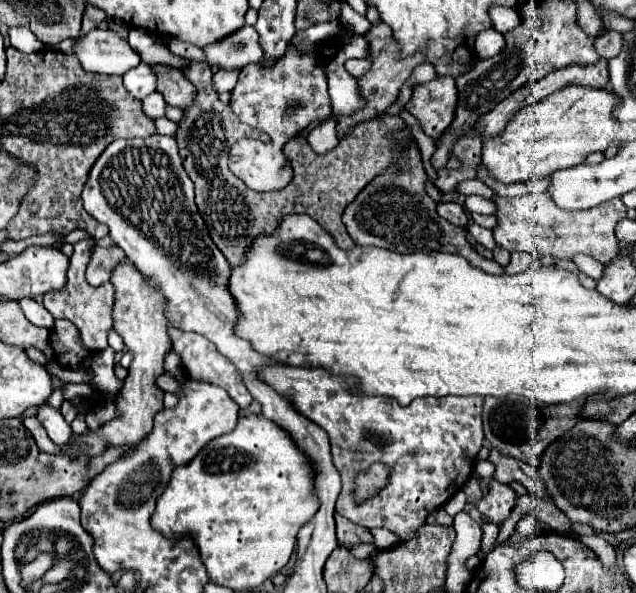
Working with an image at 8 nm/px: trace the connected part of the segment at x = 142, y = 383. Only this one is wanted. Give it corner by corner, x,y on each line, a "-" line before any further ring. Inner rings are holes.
129,259
115,265
115,271
111,273
111,283
115,287
115,307
113,307
115,325
113,325
113,329
123,337
127,349
133,353
133,361
129,365
129,375
123,381
123,387
117,395
117,417
107,421
105,425
101,425
95,431
87,431
83,435
73,433
71,443
67,443
67,447
55,447
55,443
51,443
47,431
35,417
23,419
23,425
31,431
37,447
45,453
53,453
53,455
59,453
59,455
77,459
79,455
97,457
97,455
105,453
107,447
113,447
113,445
135,447
153,429
155,415
159,411
163,411
165,393
163,393
163,389
157,387
155,379
165,373
165,369
163,369
165,357
173,349
173,341
169,337
171,323
167,323
167,315
163,311
163,295
159,295
159,291
155,291
155,287
151,287
147,283
147,279
143,279
143,275
139,275
139,271
135,271
135,267
131,267

